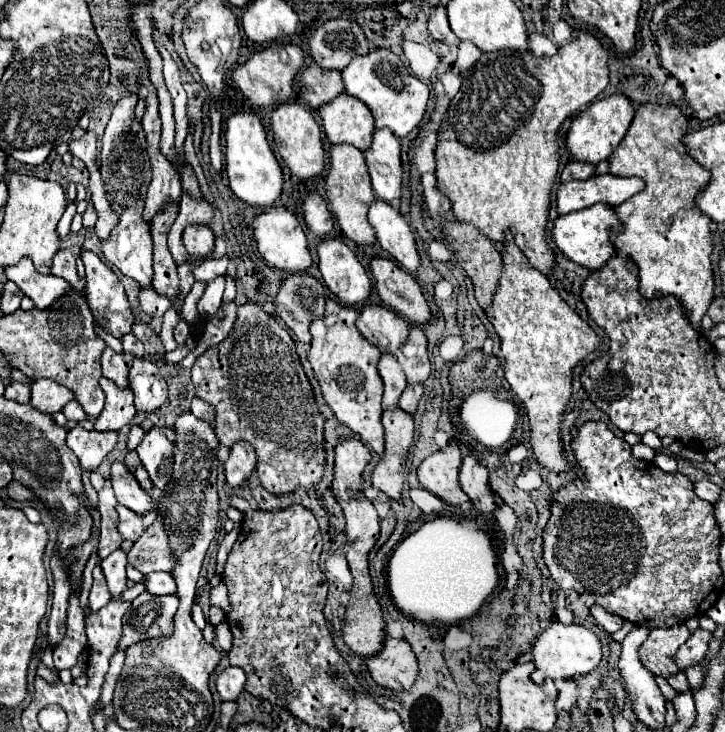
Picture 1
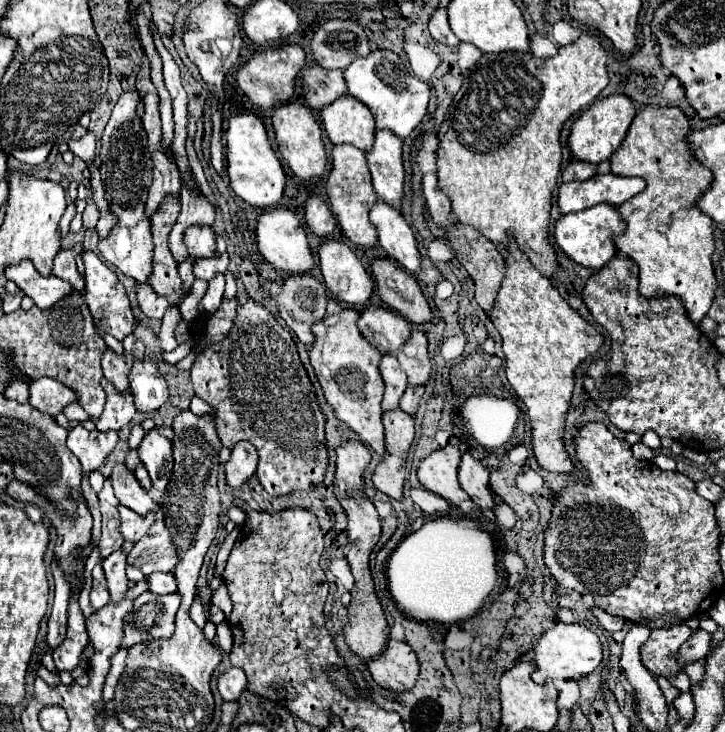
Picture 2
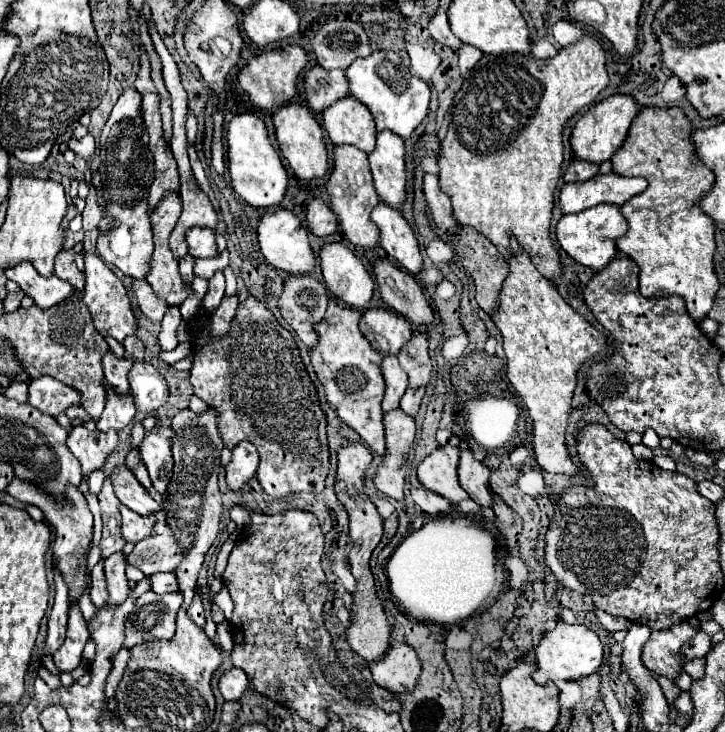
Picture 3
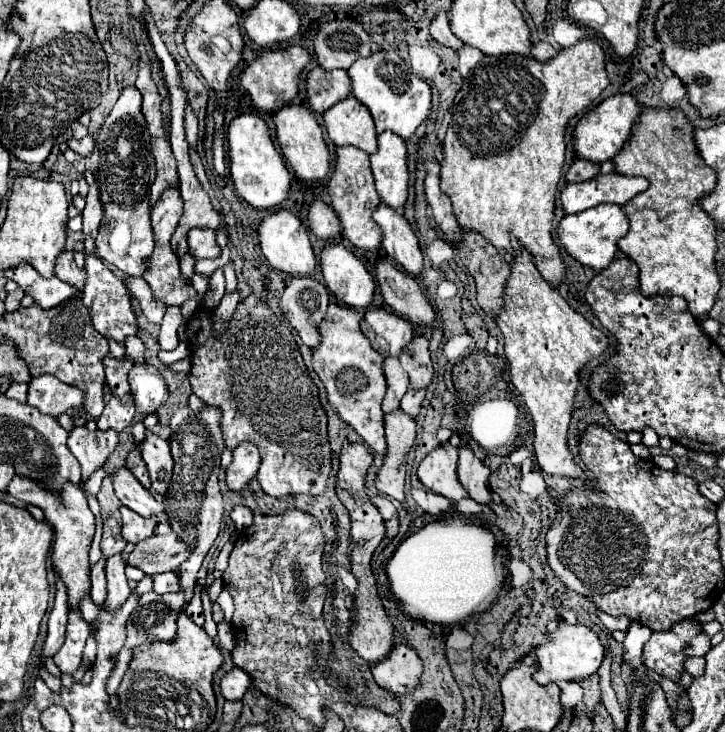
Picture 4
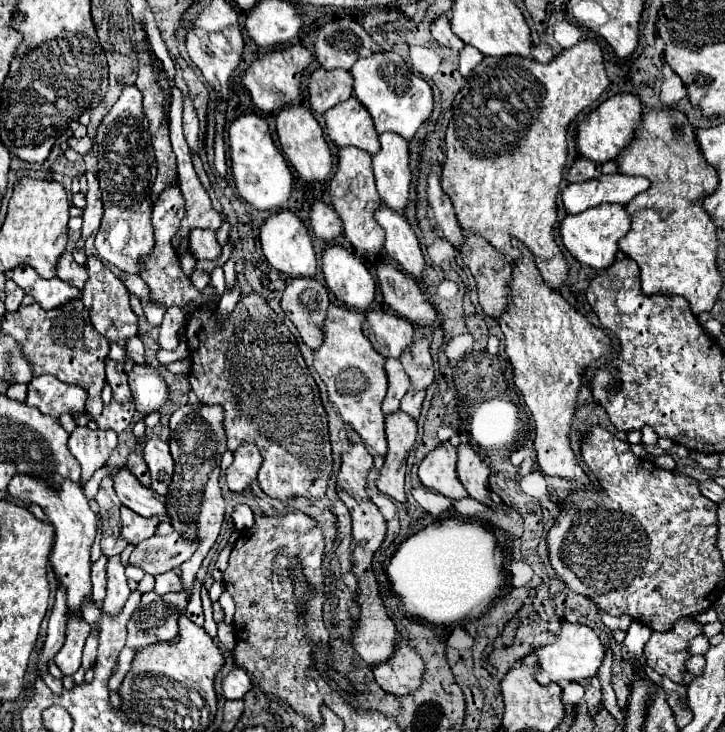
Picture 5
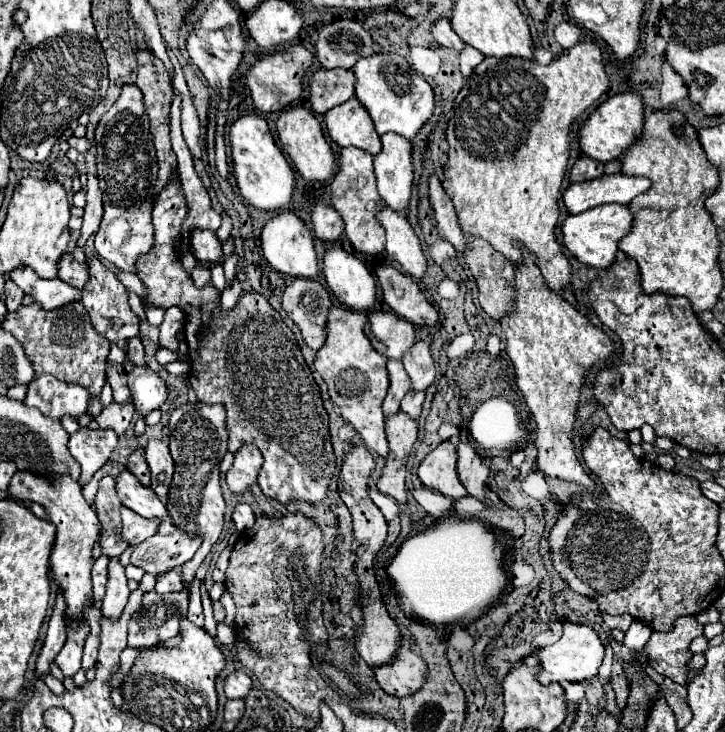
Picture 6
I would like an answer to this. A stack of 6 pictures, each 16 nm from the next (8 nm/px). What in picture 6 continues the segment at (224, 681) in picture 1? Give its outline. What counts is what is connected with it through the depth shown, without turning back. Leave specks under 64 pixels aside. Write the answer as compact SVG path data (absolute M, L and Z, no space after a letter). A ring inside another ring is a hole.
M236 670L226 678L224 690L228 698L244 698L252 690L252 678L246 672Z

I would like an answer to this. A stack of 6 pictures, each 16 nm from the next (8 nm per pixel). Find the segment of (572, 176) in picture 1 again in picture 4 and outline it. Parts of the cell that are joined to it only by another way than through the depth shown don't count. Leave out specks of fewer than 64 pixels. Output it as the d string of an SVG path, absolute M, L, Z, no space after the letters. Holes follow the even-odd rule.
M578 158L566 172L566 182L584 182L584 180L592 180L600 174L600 164L588 162L584 158Z

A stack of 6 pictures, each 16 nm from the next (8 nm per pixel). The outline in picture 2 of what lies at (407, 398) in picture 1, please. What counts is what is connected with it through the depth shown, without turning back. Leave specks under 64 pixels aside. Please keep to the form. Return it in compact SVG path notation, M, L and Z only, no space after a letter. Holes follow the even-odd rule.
M408 386L406 392L404 392L404 396L400 398L400 408L406 414L414 416L418 412L418 404L422 400L422 394L424 394L424 388L412 388L412 386Z

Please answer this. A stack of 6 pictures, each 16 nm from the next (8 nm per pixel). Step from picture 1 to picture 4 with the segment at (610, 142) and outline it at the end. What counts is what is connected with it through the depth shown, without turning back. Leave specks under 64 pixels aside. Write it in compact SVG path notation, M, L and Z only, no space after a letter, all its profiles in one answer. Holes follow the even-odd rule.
M616 94L616 96L606 98L578 122L574 130L576 154L580 158L586 158L598 164L612 160L624 148L624 144L628 144L628 140L632 138L632 128L638 122L640 112L642 112L640 102L632 94Z

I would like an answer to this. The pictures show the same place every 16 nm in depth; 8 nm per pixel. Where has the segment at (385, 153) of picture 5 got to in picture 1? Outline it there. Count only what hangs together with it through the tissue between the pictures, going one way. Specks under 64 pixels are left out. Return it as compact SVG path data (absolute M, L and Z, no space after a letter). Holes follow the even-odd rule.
M388 128L374 130L374 140L366 156L368 172L372 178L374 194L398 206L402 198L402 158L400 158L400 138L394 136Z

